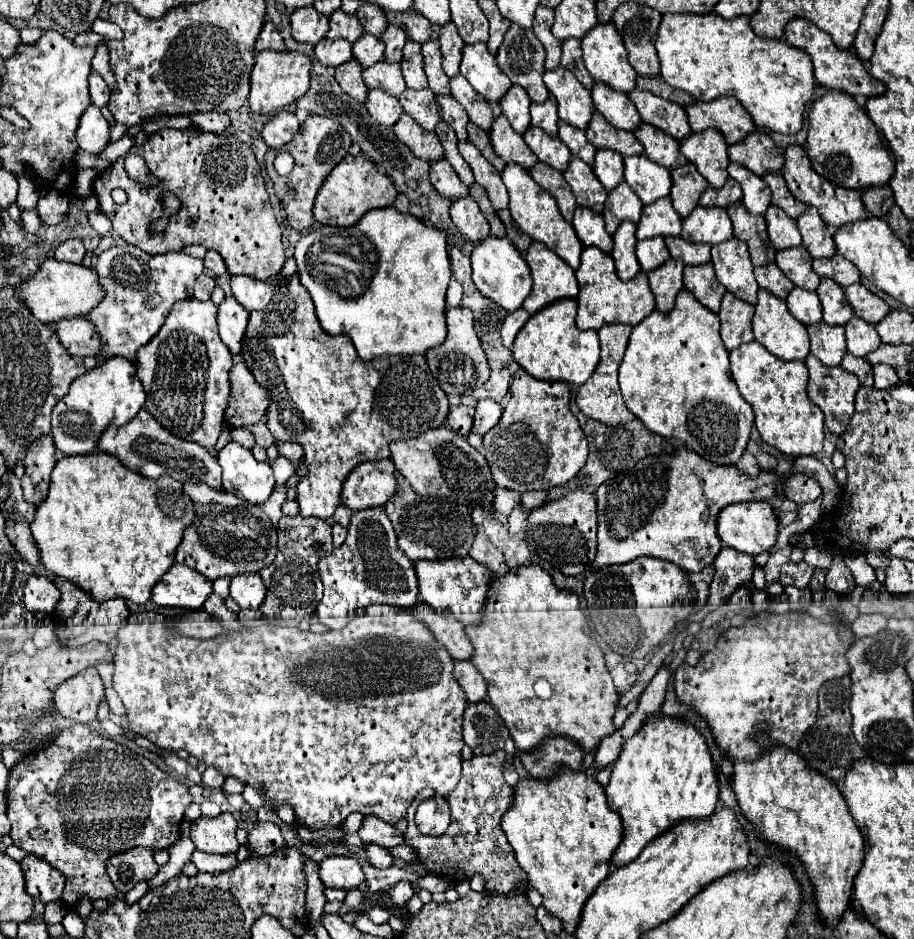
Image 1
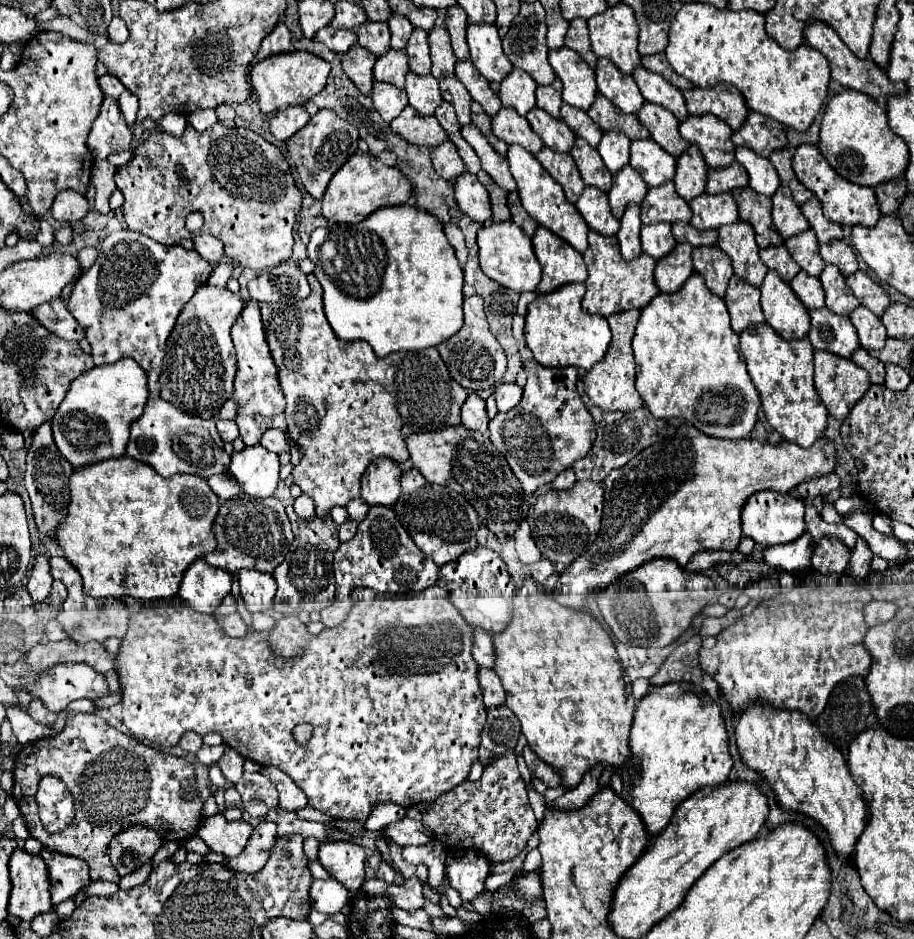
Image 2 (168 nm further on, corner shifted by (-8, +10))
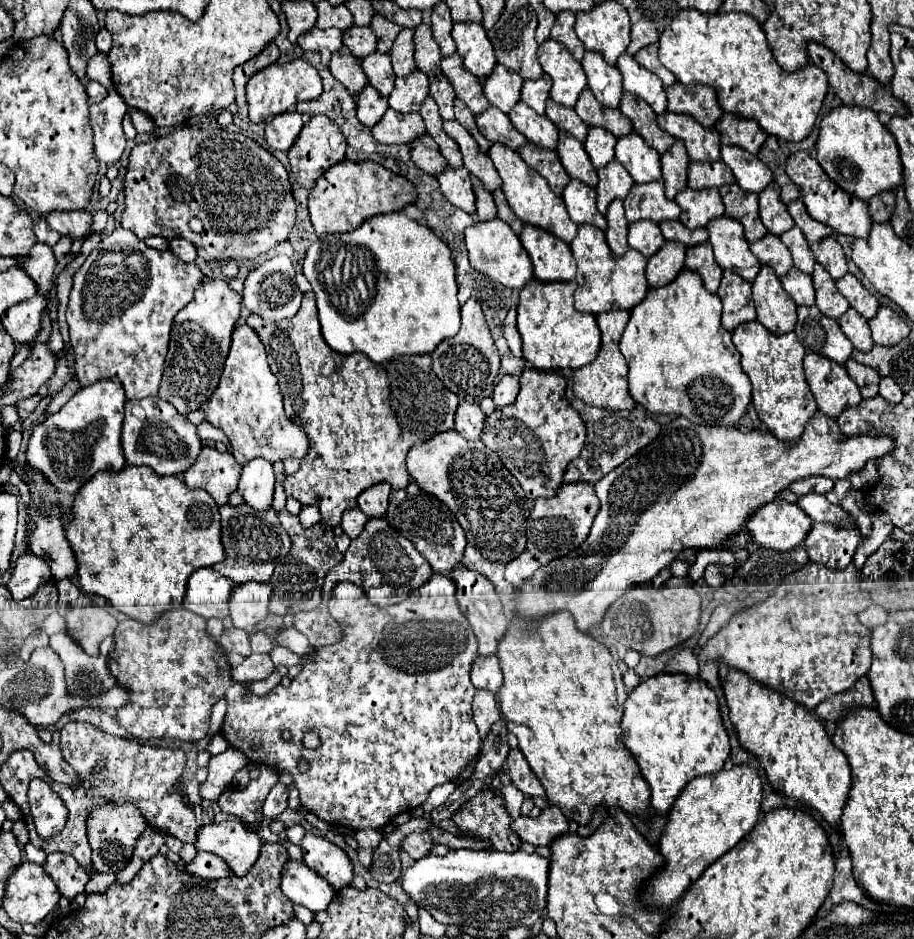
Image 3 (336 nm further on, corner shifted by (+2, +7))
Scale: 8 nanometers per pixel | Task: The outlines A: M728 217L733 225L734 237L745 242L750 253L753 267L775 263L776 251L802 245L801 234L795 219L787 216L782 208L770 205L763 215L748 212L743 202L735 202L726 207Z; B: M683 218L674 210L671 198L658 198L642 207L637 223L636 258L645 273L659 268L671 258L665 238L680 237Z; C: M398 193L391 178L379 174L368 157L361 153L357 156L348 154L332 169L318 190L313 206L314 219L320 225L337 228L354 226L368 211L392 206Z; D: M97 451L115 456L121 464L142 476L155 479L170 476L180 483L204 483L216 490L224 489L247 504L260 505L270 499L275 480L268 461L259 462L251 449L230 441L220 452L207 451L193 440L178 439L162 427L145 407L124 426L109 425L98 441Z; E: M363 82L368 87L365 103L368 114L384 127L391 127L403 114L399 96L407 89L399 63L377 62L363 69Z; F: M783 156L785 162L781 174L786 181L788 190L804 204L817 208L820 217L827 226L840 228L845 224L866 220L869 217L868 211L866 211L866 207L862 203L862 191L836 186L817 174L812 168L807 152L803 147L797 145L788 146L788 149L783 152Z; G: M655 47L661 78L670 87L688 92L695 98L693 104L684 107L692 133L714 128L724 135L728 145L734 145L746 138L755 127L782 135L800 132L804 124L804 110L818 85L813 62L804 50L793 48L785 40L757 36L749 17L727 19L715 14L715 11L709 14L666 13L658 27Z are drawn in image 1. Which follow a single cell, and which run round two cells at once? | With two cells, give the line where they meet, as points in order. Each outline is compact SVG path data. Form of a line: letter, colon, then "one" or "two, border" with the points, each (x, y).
A: two, border (763, 215), (767, 238), (777, 250)
B: two, border (664, 239), (661, 235), (654, 235), (639, 241)
C: one
D: two, border (216, 454), (220, 468), (220, 485), (222, 488)
E: two, border (369, 89), (381, 89), (398, 99)
F: one
G: two, border (695, 101), (731, 95), (745, 109), (755, 126)

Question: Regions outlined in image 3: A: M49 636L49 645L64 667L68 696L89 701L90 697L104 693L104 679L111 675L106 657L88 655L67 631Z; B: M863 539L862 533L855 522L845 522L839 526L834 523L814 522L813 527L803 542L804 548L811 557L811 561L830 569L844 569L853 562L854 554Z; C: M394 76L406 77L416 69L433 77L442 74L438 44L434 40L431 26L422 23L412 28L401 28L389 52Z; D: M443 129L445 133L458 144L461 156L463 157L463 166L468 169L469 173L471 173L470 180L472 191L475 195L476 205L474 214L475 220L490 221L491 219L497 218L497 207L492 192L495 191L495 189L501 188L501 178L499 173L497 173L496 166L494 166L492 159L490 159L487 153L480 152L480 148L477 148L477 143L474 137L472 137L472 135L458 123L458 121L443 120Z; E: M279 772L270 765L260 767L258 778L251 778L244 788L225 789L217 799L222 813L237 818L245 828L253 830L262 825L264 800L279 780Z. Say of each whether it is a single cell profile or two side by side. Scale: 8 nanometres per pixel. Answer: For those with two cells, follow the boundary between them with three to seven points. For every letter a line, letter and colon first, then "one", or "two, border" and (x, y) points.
A: one
B: one
C: two, border (415, 30), (413, 32), (413, 61), (417, 68)
D: two, border (471, 175), (473, 174), (491, 192)
E: one

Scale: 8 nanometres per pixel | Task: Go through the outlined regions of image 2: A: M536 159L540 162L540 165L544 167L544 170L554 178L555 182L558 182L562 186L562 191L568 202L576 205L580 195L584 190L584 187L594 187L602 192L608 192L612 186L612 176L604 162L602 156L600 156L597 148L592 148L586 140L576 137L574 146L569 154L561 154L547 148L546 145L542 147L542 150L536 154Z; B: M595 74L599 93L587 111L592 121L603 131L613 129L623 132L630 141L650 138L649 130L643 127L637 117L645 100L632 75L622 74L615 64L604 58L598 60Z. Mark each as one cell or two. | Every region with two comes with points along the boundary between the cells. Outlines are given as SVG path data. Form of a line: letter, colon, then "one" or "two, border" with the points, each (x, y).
A: two, border (569, 154), (577, 170), (586, 186)
B: two, border (599, 93), (601, 92), (621, 111), (636, 115)

